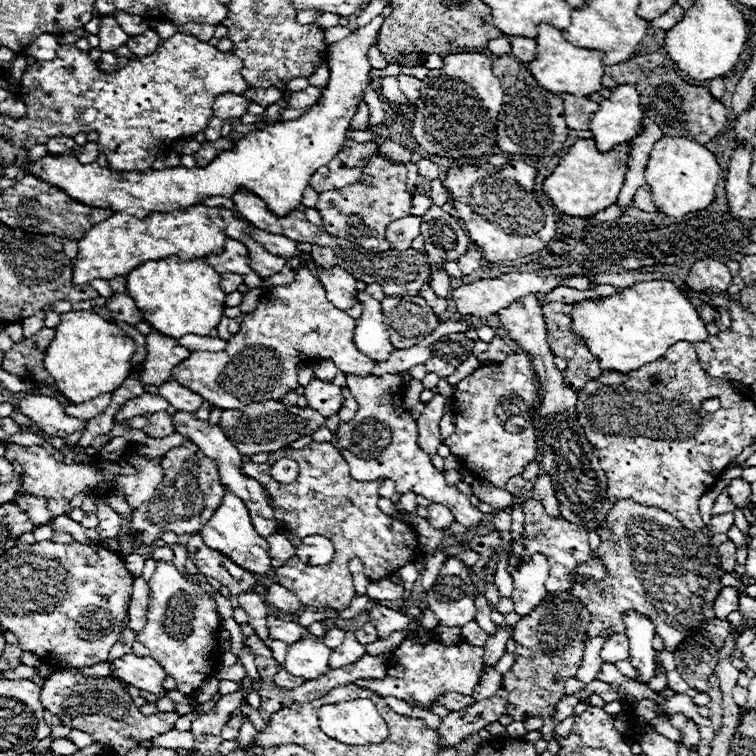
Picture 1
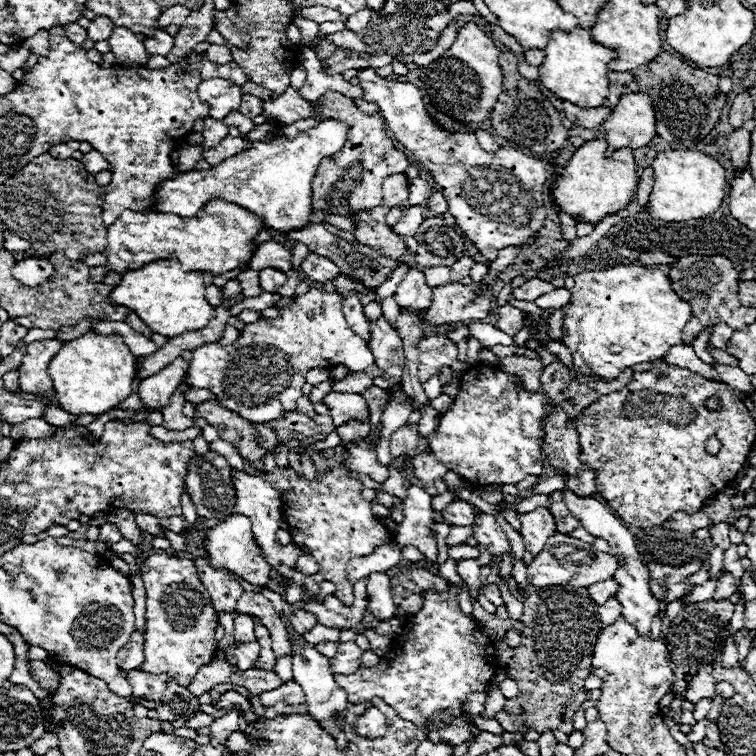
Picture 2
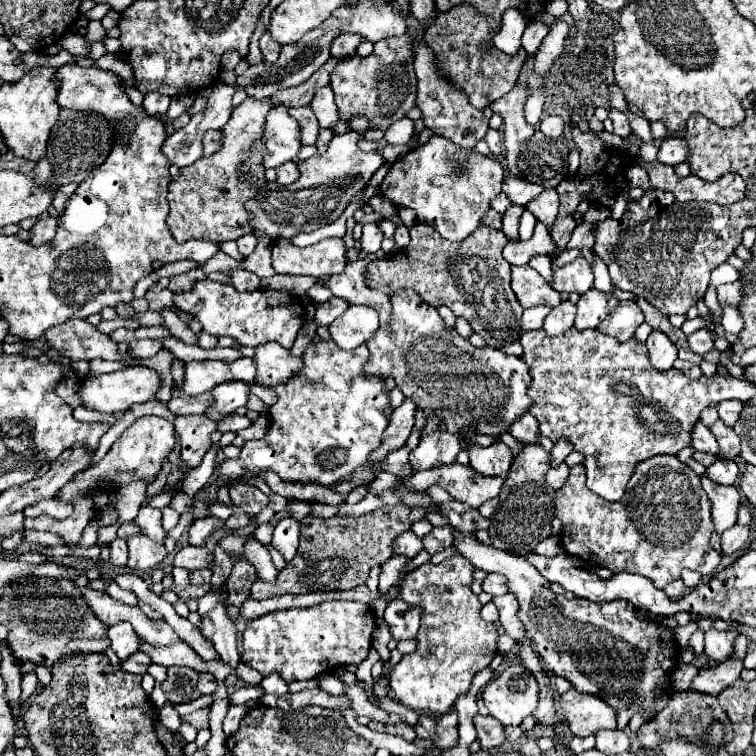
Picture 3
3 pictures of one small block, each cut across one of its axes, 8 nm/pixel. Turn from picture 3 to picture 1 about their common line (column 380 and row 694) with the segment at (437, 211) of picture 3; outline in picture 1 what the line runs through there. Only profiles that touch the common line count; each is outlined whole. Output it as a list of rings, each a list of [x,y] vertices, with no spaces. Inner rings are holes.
[[[158,560],[156,570],[150,578],[150,606],[148,606],[148,614],[146,614],[146,626],[142,628],[142,632],[136,634],[132,652],[136,652],[138,656],[152,656],[166,670],[166,674],[176,680],[176,690],[182,692],[184,696],[192,696],[202,686],[202,682],[208,680],[210,674],[214,672],[212,648],[218,642],[218,626],[220,626],[220,618],[218,618],[216,602],[212,600],[212,596],[204,588],[188,582],[176,570],[176,566],[172,562]]]

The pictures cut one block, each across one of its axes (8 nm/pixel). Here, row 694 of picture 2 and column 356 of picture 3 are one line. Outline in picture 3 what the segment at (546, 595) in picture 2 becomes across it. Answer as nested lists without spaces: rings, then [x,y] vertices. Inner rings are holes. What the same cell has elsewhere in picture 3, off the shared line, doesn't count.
[[[404,504],[384,506],[380,510],[368,512],[364,516],[336,516],[336,518],[316,518],[308,516],[300,526],[300,546],[298,554],[286,568],[278,574],[274,582],[256,580],[250,588],[250,598],[264,600],[276,594],[308,594],[326,590],[350,590],[366,582],[370,568],[380,566],[392,556],[392,540],[410,528],[408,520],[410,508]]]

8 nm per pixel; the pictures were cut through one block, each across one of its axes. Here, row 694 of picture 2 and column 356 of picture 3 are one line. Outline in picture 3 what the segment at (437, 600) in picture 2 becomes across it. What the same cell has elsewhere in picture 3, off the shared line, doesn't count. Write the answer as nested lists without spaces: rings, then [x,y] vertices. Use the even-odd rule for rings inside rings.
[[[332,340],[308,344],[302,354],[304,368],[288,382],[274,386],[278,402],[268,410],[270,428],[266,436],[260,440],[246,440],[238,458],[220,464],[218,478],[194,497],[190,510],[193,519],[210,516],[208,504],[218,500],[216,490],[240,480],[244,470],[254,474],[271,470],[286,482],[332,486],[360,468],[368,460],[368,454],[380,446],[382,432],[390,422],[384,416],[384,410],[388,408],[384,380],[362,374],[368,356],[364,344],[354,352],[338,348]]]

